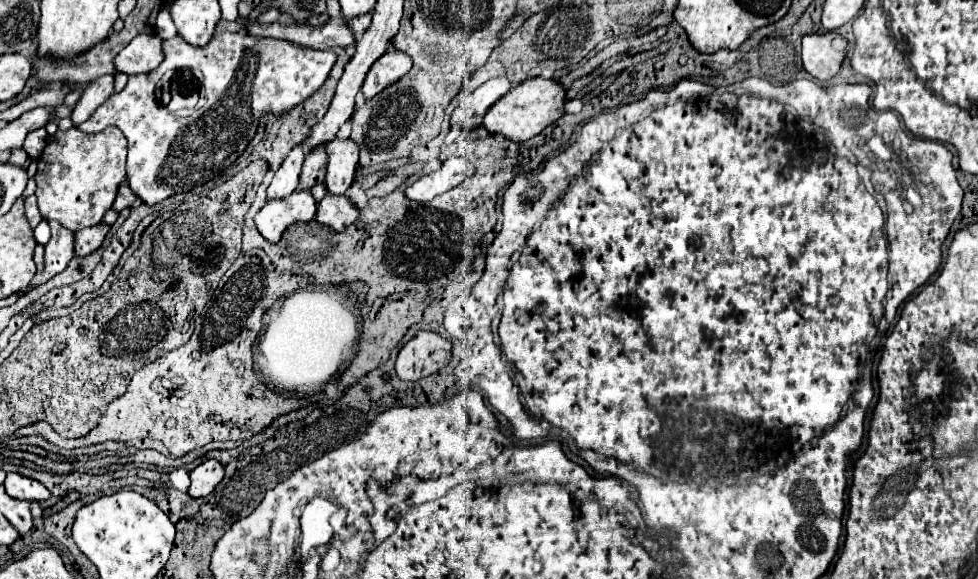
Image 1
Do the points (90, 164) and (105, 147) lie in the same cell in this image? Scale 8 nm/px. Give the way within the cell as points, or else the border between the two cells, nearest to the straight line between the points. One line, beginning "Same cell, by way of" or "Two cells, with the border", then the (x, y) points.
Same cell, by way of (97, 155)

